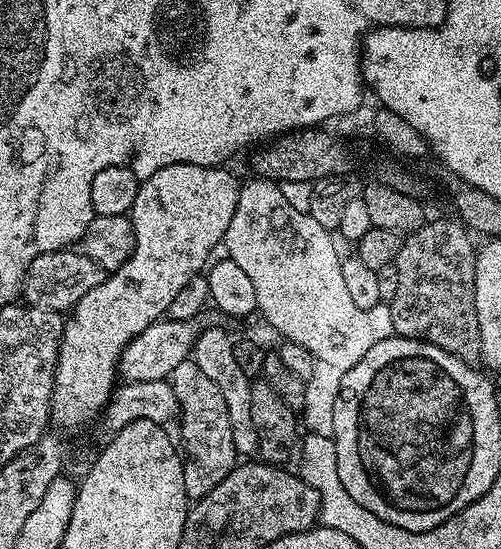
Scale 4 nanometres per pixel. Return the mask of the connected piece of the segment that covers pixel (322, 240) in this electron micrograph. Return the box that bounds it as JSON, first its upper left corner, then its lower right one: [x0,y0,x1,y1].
[224,176,394,436]

